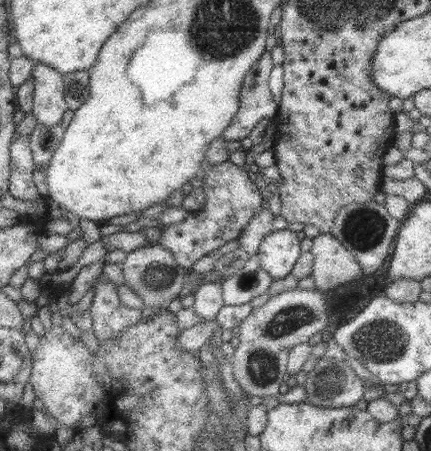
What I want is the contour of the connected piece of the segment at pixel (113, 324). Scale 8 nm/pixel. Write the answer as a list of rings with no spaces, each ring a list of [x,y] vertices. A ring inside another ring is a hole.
[[[99,275],[89,288],[92,291],[89,314],[97,341],[113,341],[118,331],[141,319],[141,309],[123,306],[118,300],[117,285],[108,278]]]

